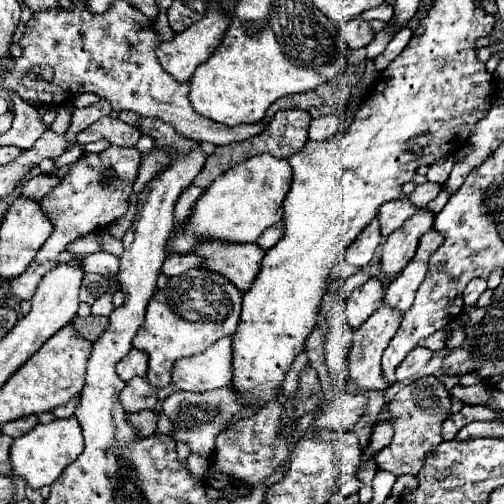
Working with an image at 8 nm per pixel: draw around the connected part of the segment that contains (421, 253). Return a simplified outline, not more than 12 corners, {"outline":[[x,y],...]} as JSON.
{"outline":[[435,230],[423,234],[413,260],[427,262],[443,236]]}

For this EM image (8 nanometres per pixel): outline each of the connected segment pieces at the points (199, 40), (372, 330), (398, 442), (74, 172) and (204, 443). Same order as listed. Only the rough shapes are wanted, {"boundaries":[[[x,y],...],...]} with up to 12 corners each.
{"boundaries":[[[221,2],[171,42],[157,58],[177,80],[189,82],[223,40],[229,12]],[[381,306],[357,330],[349,350],[351,380],[387,390],[381,354],[401,312]],[[435,376],[383,408],[395,434],[377,468],[417,476],[443,442],[449,392]],[[83,154],[39,202],[53,234],[9,298],[31,300],[71,242],[125,216],[142,156]],[[233,386],[173,392],[161,412],[175,442],[211,458],[243,408]]]}

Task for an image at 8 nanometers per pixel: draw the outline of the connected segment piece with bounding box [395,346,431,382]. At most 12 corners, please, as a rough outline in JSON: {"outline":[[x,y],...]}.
{"outline":[[413,348],[397,366],[397,382],[411,378],[429,362],[429,348]]}

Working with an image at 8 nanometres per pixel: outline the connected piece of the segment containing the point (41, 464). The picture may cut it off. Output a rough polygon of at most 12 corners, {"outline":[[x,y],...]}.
{"outline":[[75,416],[13,440],[11,474],[39,490],[83,448]]}

